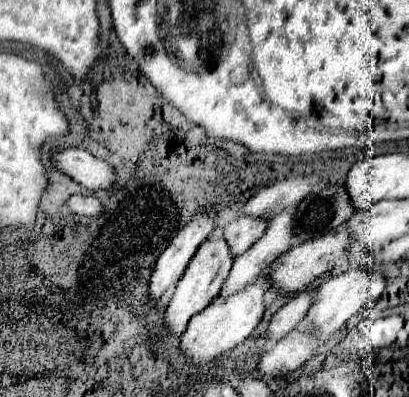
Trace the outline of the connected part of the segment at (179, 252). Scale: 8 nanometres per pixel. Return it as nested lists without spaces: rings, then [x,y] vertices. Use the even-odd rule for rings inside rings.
[[[197,213],[171,241],[171,245],[159,255],[157,265],[149,277],[149,305],[157,305],[171,289],[177,285],[181,275],[185,273],[191,257],[199,249],[199,245],[211,235],[215,229],[215,219],[203,213]]]

